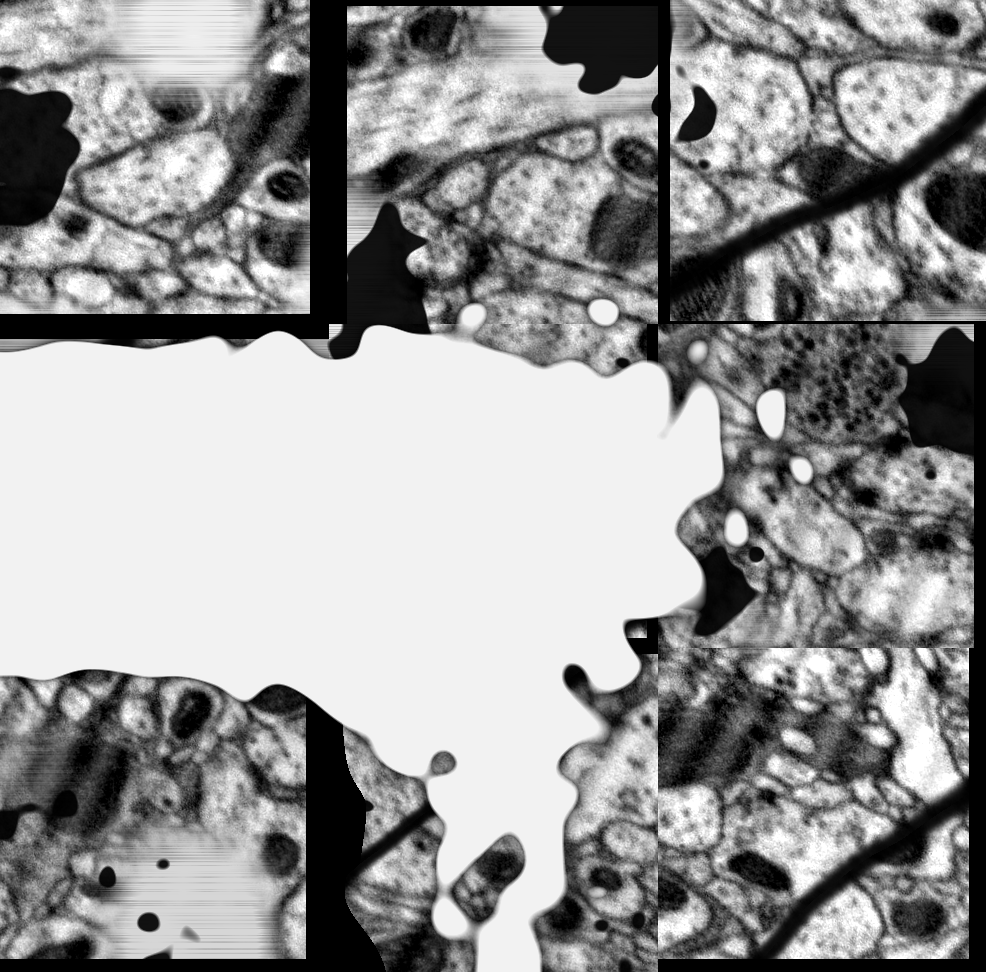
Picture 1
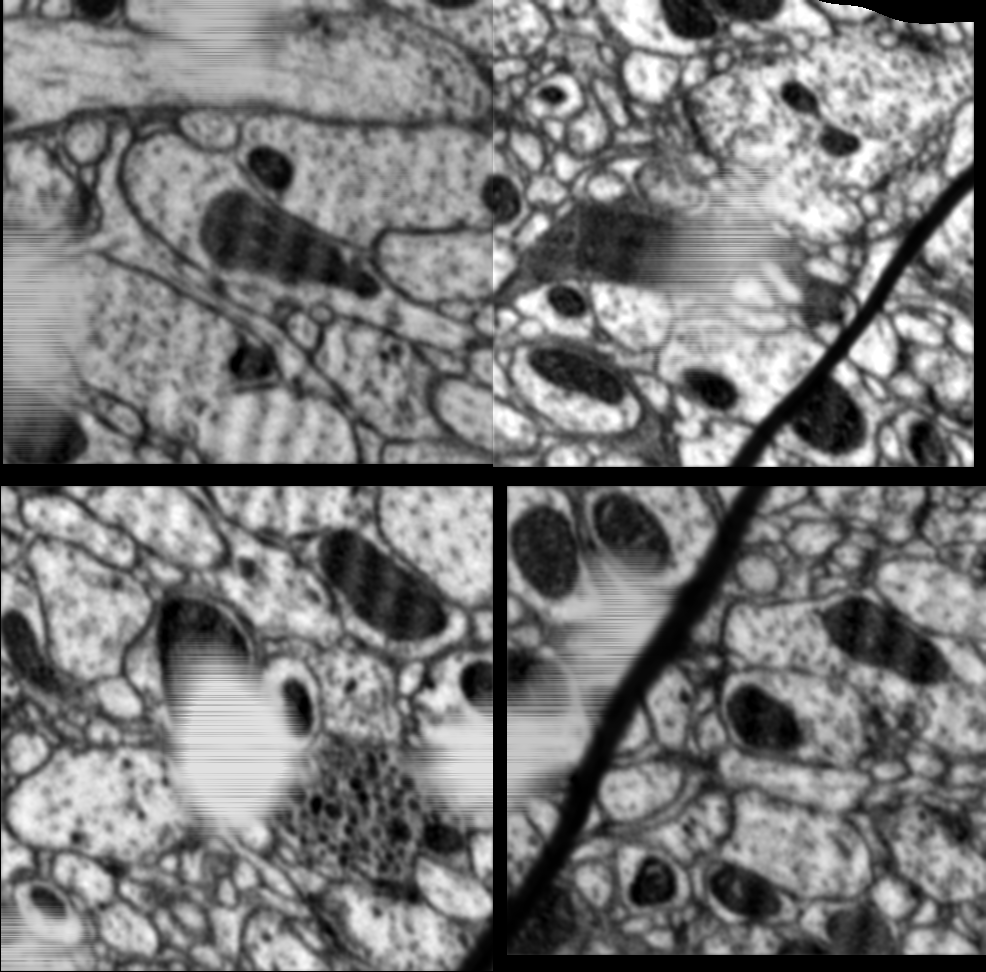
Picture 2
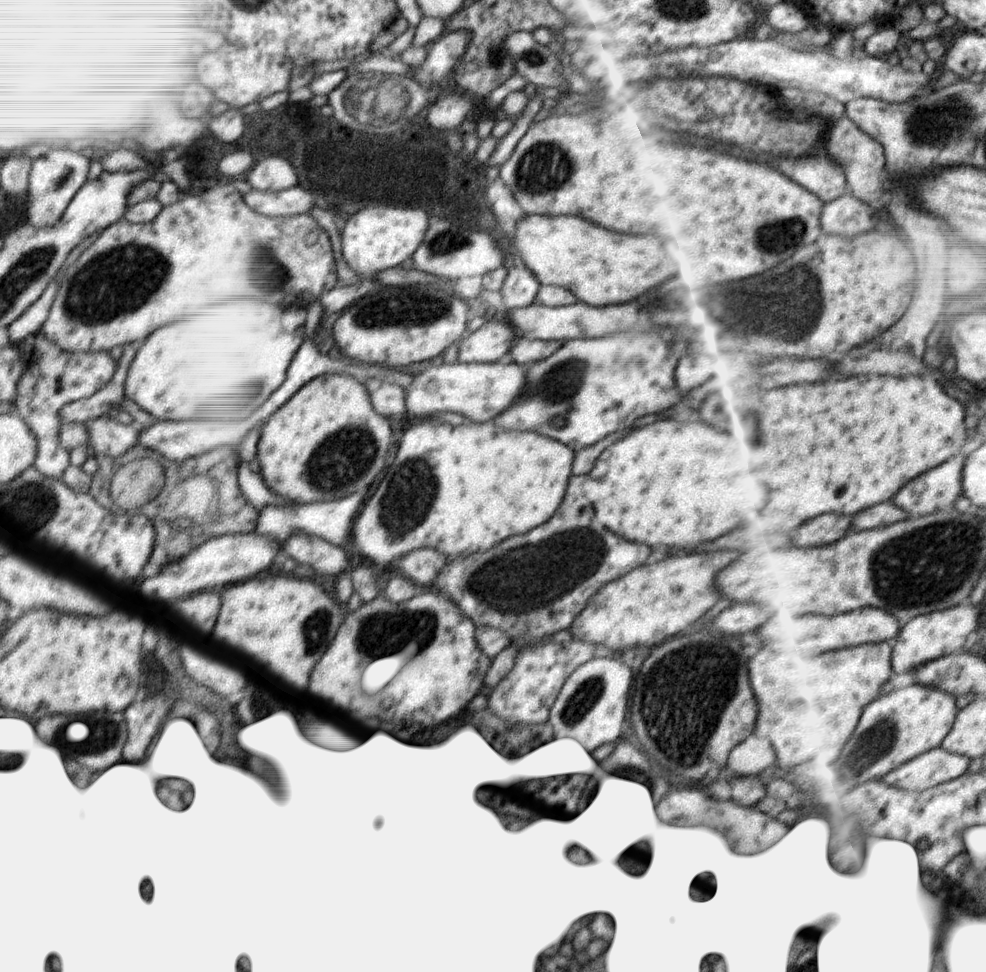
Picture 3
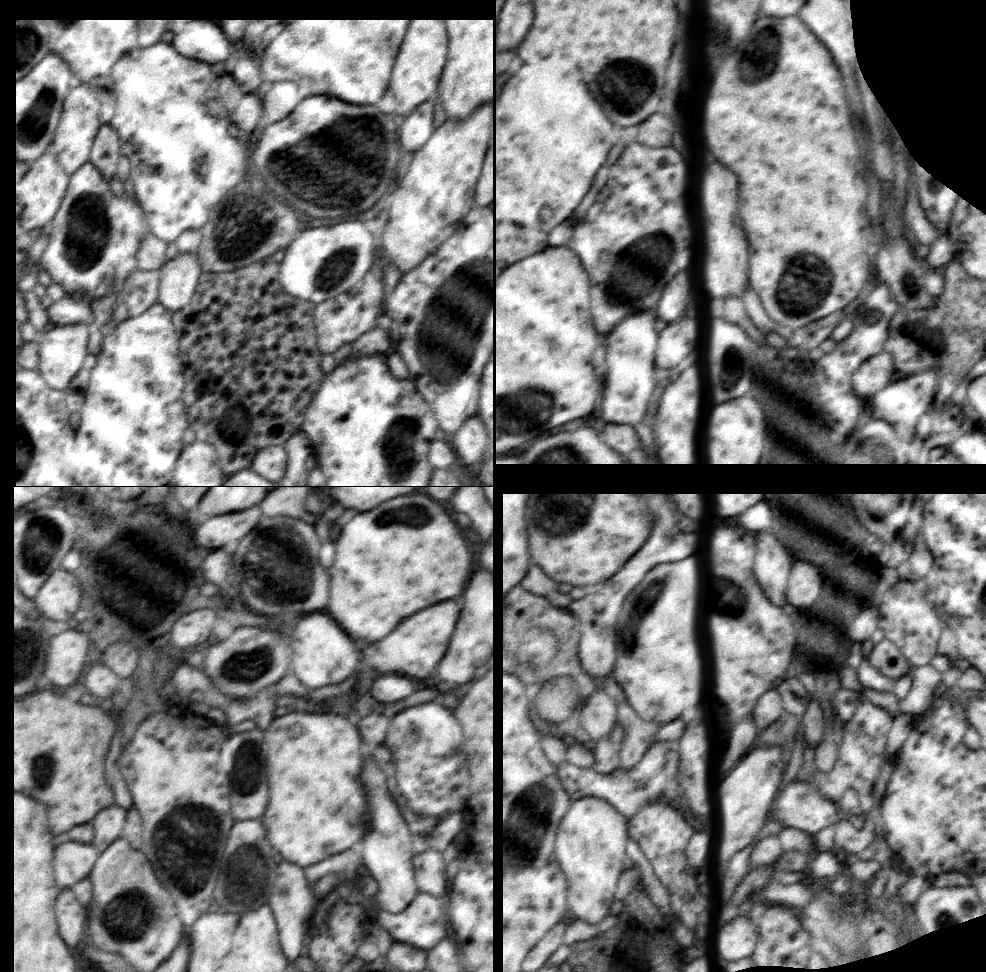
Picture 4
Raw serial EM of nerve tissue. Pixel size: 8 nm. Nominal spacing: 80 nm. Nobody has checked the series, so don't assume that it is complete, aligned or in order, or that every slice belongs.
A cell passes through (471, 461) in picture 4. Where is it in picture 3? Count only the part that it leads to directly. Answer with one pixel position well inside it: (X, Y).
(422, 566)

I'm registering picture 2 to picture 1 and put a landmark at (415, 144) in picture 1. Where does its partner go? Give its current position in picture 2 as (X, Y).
(53, 92)

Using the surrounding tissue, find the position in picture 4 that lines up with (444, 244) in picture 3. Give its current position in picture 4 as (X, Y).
(723, 382)

